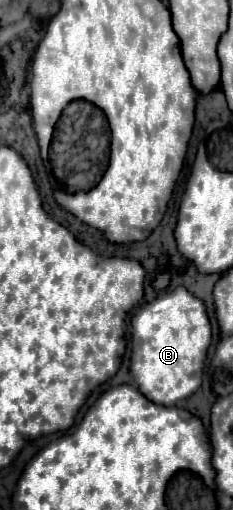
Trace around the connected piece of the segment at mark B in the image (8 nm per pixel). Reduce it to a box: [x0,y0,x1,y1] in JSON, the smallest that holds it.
[131,286,211,406]

